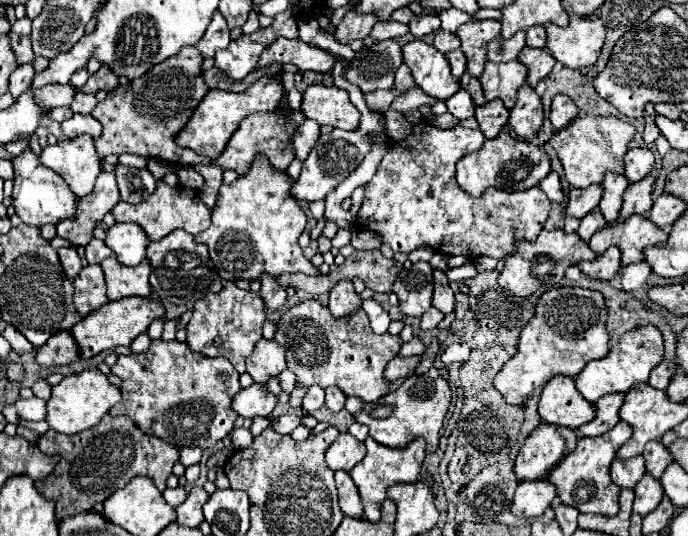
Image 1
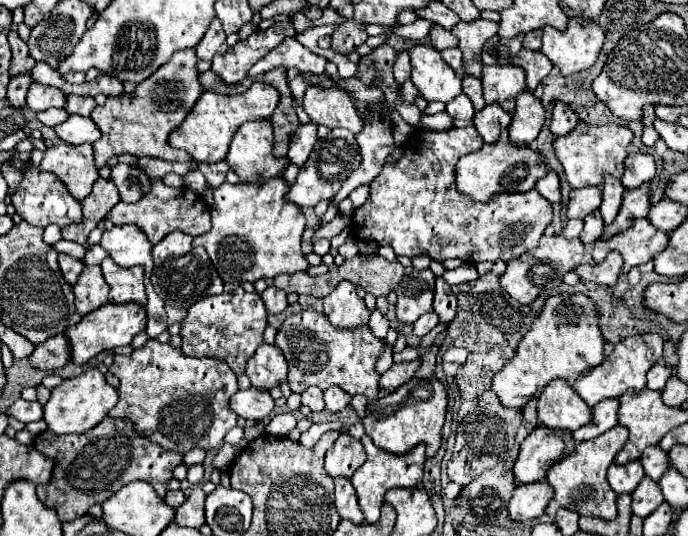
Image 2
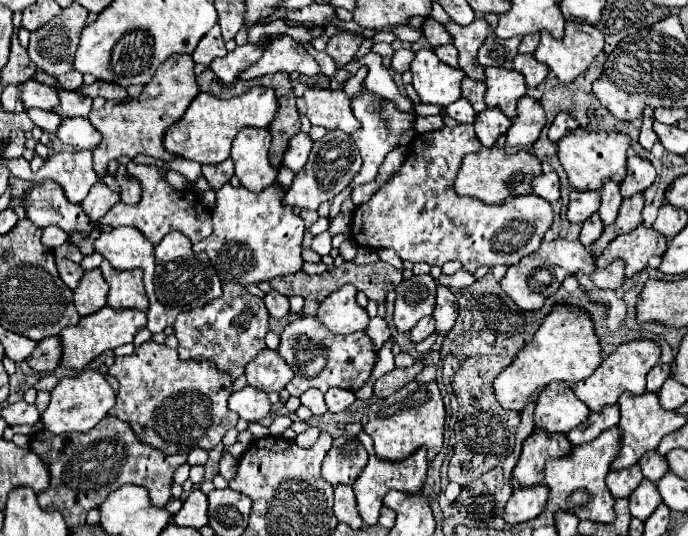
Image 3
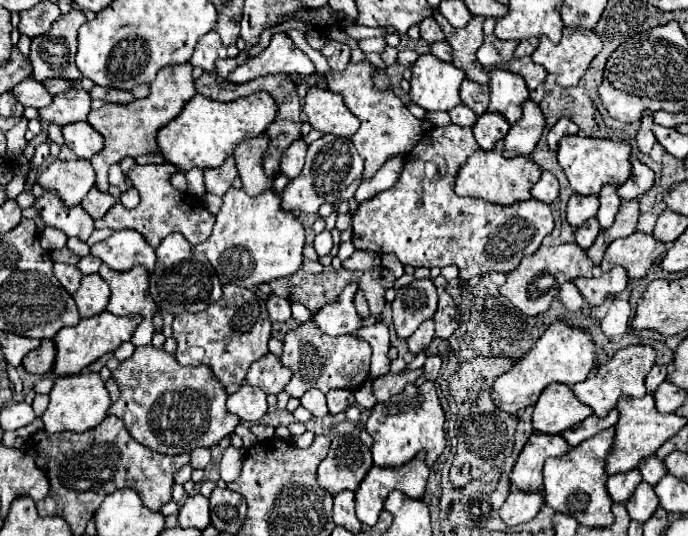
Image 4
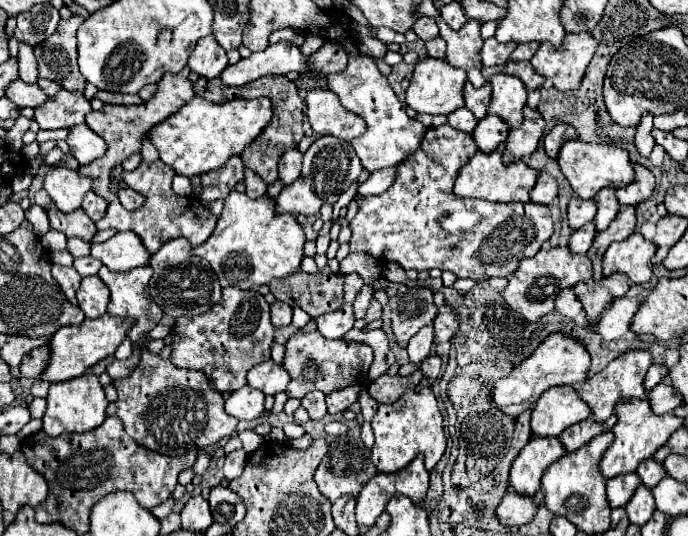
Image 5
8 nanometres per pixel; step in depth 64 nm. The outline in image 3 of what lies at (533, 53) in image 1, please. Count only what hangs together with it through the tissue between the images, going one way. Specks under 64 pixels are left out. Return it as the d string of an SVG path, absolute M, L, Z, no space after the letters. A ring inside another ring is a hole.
M518 54L512 60L512 68L524 74L528 88L536 88L550 72L550 68L546 68L544 62L534 58L534 54Z

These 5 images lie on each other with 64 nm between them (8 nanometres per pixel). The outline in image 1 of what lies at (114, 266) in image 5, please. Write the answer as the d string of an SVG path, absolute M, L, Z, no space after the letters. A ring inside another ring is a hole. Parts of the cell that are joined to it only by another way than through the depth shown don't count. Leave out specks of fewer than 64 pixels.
M114 224L108 228L104 242L114 250L122 264L136 266L142 258L146 258L146 246L150 240L138 224Z

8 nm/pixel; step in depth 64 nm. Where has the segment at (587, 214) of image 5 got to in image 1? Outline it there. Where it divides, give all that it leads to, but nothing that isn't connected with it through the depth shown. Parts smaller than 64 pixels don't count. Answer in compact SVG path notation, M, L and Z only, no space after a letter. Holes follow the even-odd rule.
M588 186L588 188L580 188L580 190L570 190L568 194L568 208L566 214L574 216L574 218L584 218L586 212L594 210L598 206L602 198L602 186Z

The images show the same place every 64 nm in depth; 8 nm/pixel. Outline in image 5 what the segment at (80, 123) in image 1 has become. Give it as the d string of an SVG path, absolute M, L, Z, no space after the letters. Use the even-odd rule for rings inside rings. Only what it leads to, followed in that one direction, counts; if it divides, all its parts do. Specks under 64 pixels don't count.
M78 124L68 128L68 138L66 138L70 152L76 156L80 166L90 164L92 160L100 158L106 152L106 142L100 138L94 130L90 130L86 124Z

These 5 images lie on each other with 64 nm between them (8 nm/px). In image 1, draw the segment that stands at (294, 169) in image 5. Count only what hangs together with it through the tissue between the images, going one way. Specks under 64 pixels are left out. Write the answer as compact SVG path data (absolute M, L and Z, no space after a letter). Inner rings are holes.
M306 120L302 126L298 126L296 132L294 132L296 158L306 160L306 156L310 154L312 146L316 144L318 138L320 138L320 126L314 120Z

